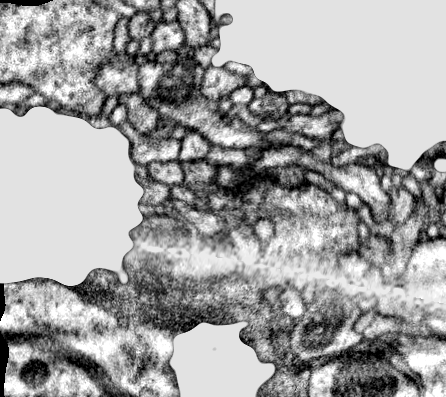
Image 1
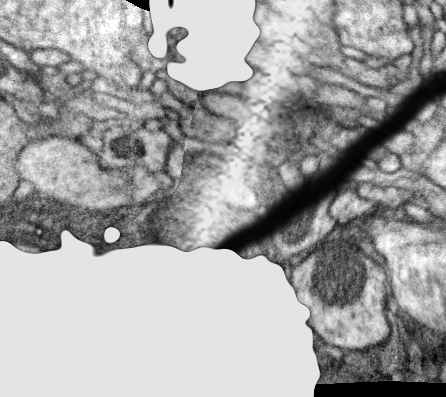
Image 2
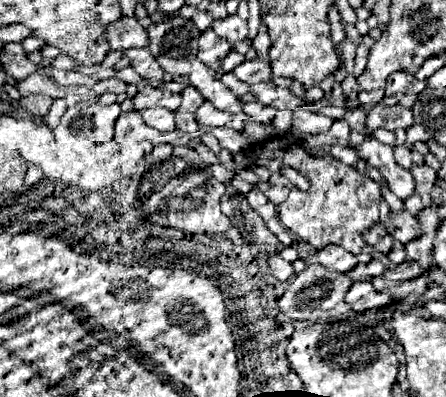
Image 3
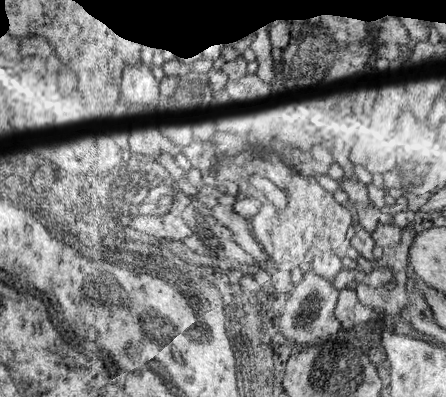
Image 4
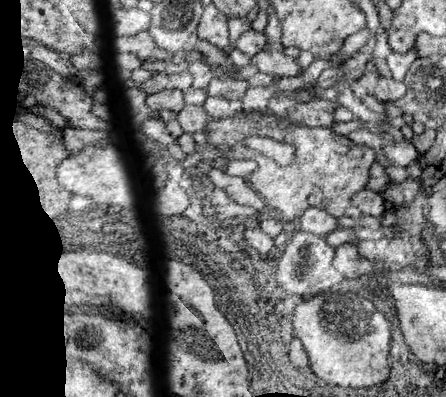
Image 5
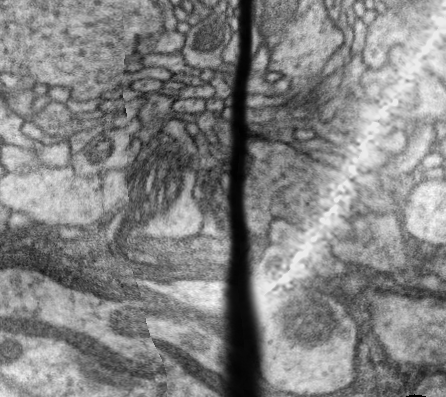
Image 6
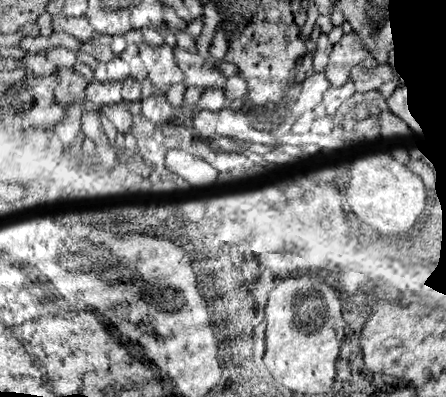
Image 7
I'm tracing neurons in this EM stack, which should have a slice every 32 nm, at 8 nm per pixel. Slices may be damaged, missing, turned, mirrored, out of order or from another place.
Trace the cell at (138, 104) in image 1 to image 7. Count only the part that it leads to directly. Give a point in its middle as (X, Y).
(79, 27)

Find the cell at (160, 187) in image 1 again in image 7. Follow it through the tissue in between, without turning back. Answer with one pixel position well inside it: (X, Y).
(70, 87)

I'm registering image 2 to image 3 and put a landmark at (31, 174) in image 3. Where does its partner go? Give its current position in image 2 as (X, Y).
(21, 191)

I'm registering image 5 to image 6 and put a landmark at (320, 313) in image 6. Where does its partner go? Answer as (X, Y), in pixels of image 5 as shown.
(354, 309)

